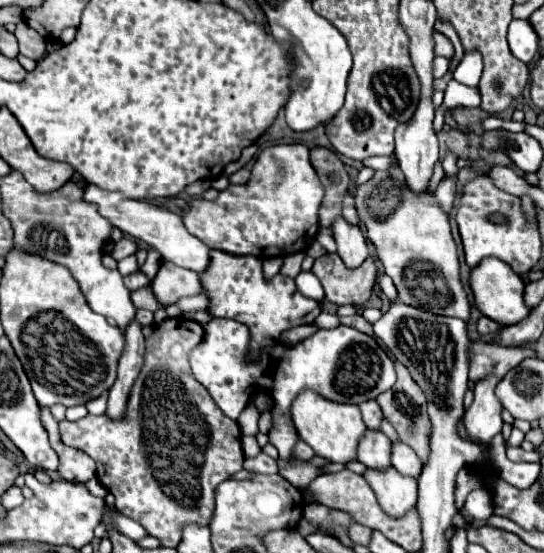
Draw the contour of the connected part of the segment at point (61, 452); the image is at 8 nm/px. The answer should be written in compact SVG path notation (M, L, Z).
M42 407L42 423L50 435L52 449L60 457L60 467L58 467L60 477L68 481L82 481L82 483L90 481L96 475L94 461L80 449L70 449L68 445L62 445L62 439L58 433L58 421L50 415L48 407Z

